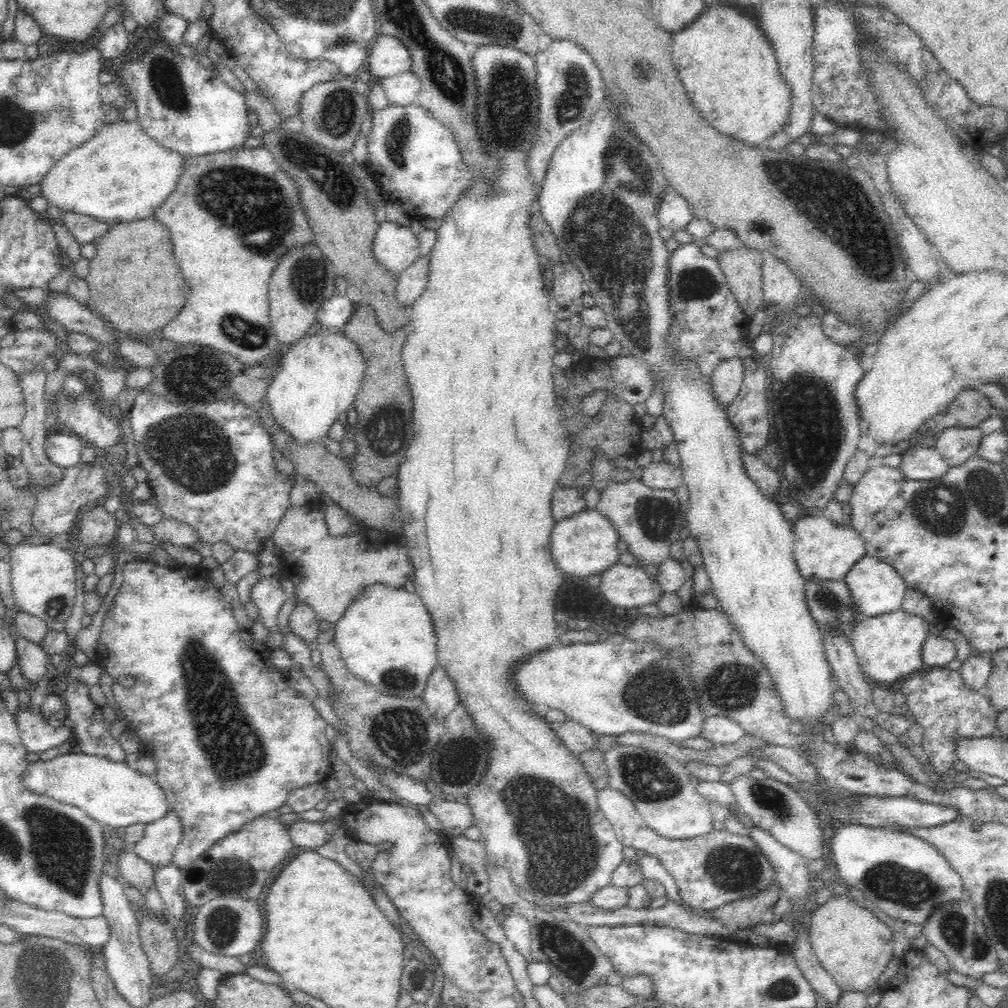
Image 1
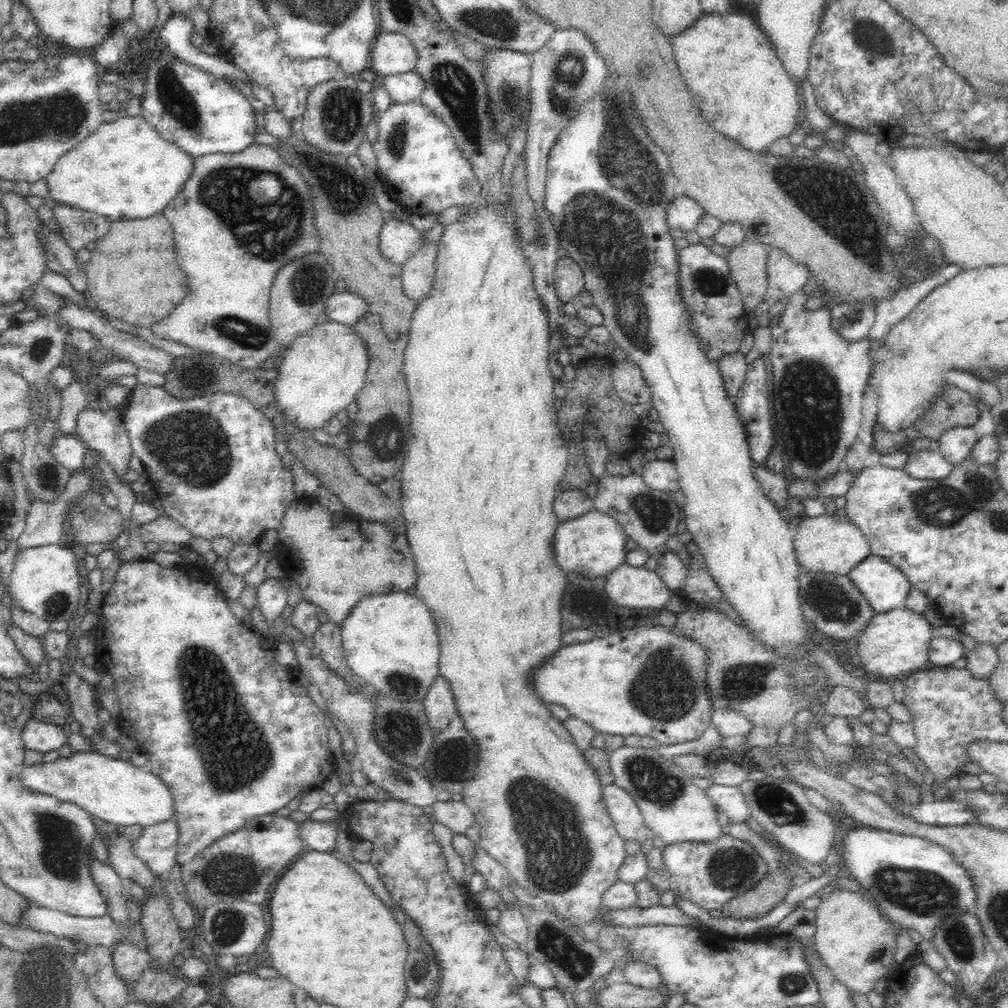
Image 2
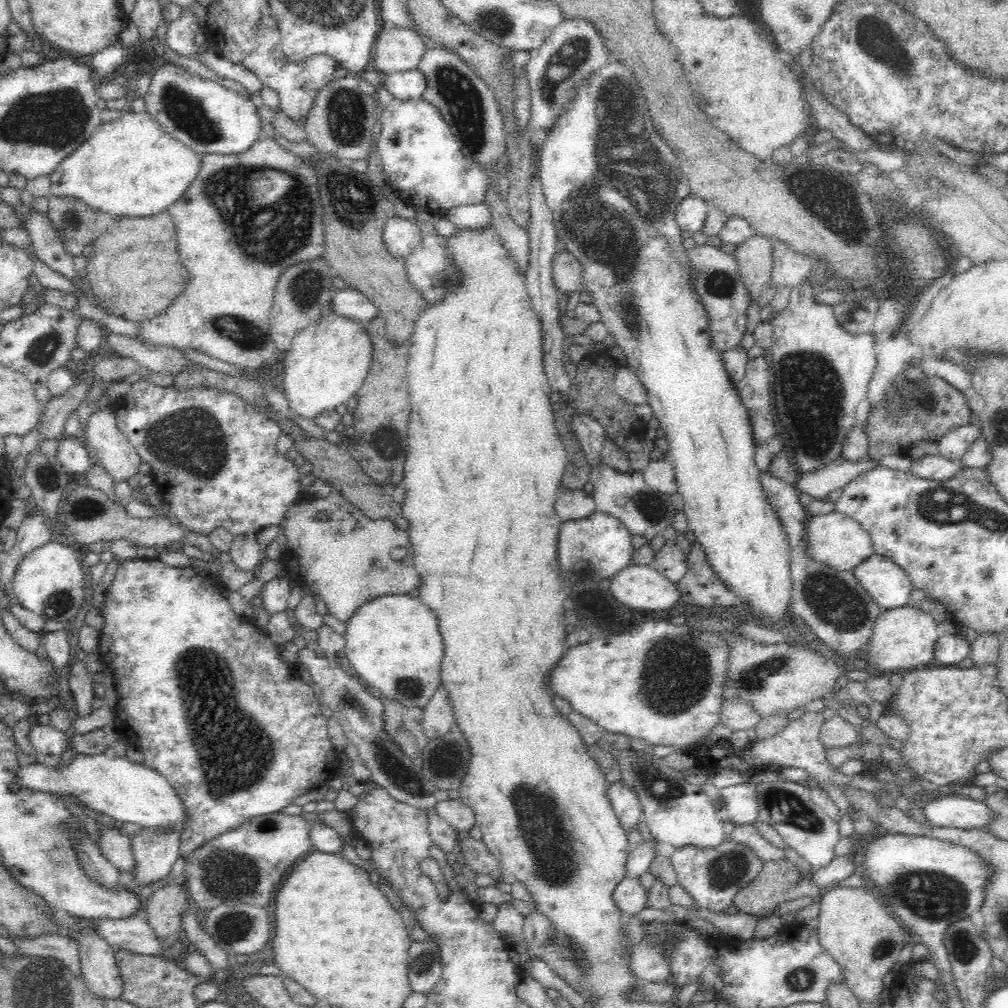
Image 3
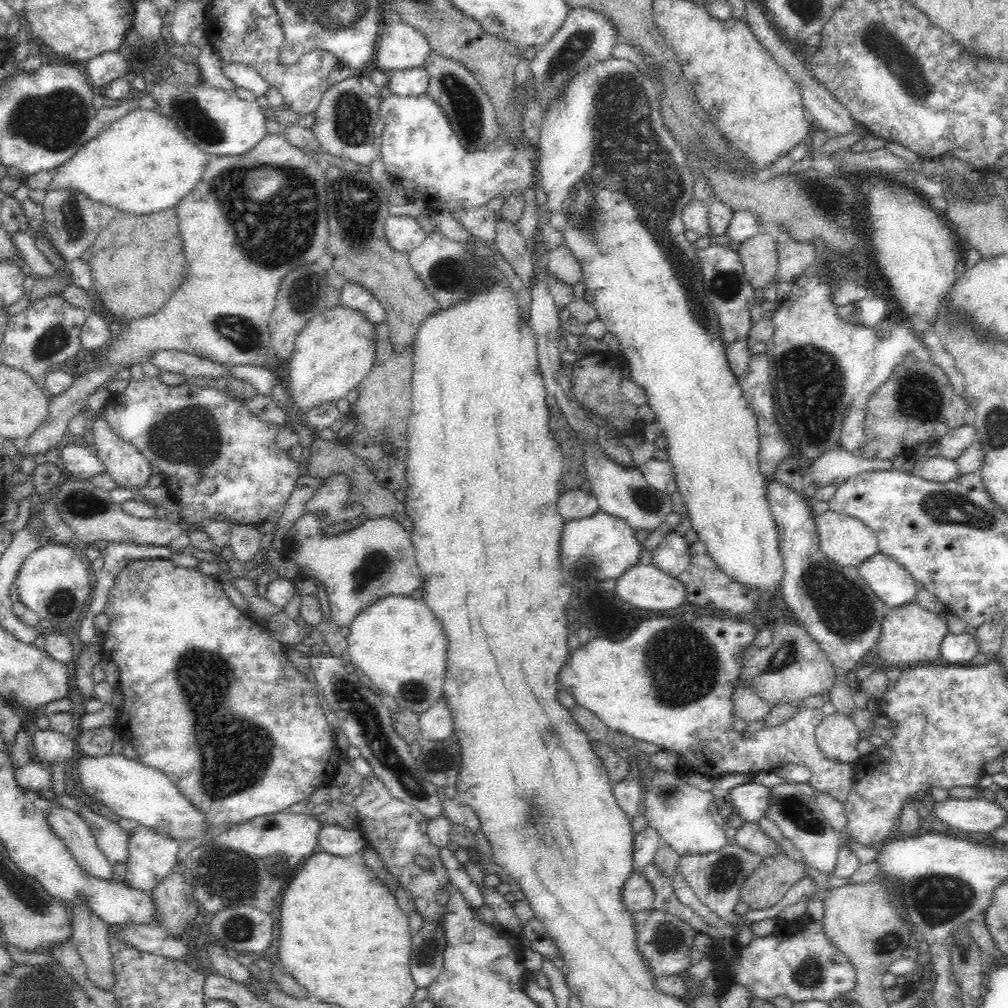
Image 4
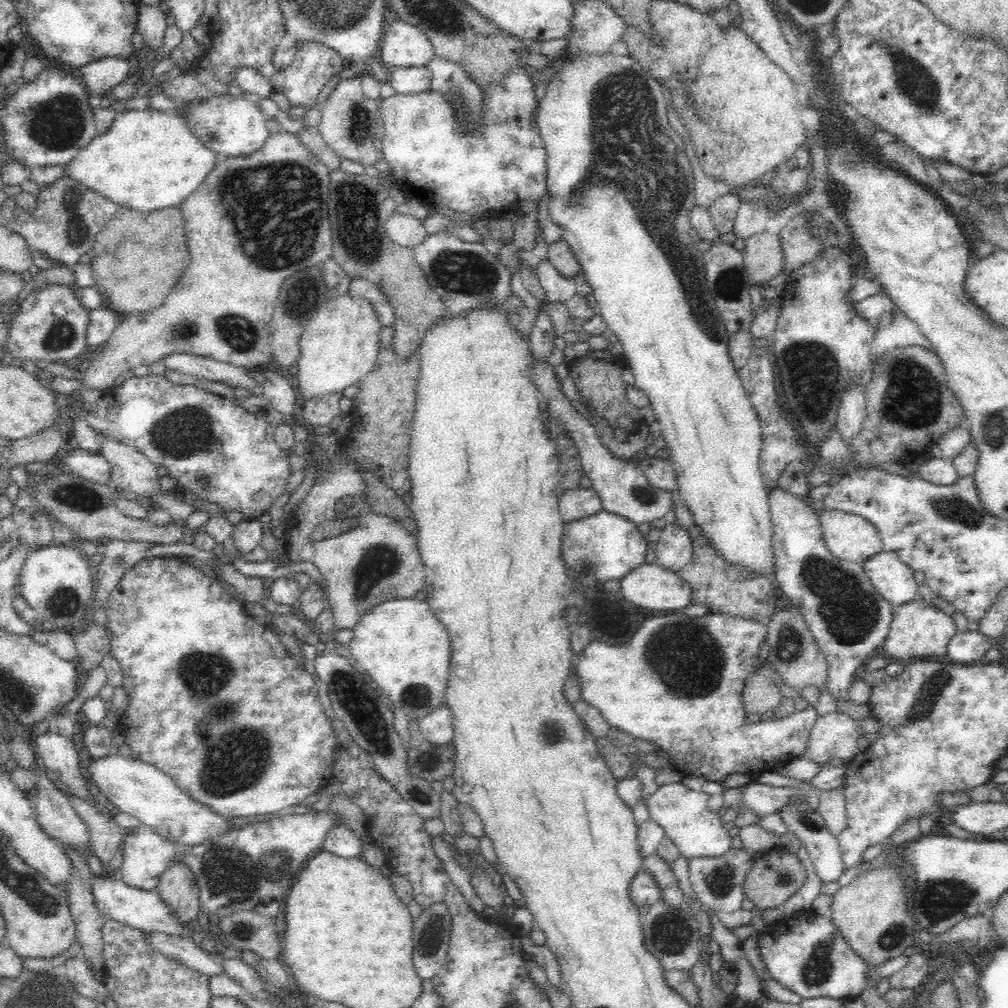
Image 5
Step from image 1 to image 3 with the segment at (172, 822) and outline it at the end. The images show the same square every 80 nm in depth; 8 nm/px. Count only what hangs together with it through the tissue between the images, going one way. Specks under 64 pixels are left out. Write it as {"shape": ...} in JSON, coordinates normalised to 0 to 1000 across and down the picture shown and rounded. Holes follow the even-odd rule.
{"shape":[[[143,821],[145,826],[140,835],[137,828],[130,831],[132,847],[131,869],[139,881],[159,875],[171,865],[173,855],[179,850],[179,826],[161,822]],[[142,839],[142,841],[138,841]]]}

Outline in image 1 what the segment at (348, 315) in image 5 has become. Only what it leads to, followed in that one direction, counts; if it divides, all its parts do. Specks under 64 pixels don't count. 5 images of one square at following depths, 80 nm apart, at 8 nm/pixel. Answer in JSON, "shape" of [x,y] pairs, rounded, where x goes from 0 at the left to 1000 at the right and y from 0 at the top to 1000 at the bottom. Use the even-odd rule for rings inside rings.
{"shape":[[[319,324],[310,333],[302,332],[292,341],[282,345],[282,355],[276,361],[268,385],[264,387],[264,396],[268,398],[270,412],[282,426],[286,426],[298,439],[315,438],[324,431],[327,422],[338,410],[343,410],[352,399],[363,369],[363,359],[357,343],[341,332],[338,324]]]}

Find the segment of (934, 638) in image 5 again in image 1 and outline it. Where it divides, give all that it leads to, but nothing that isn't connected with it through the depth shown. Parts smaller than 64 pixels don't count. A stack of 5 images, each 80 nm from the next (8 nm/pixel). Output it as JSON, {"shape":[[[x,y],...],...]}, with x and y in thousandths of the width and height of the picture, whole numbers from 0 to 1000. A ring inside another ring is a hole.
{"shape":[[[894,603],[853,615],[842,630],[854,667],[865,678],[885,681],[891,673],[918,664],[915,643],[921,633],[921,617]]]}

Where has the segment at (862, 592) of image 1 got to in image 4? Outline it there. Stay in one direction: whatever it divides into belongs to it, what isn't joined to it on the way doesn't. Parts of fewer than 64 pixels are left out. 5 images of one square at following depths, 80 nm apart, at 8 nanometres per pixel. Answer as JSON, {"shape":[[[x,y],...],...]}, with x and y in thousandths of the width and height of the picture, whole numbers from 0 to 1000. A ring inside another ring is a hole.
{"shape":[[[871,548],[851,563],[865,586],[883,603],[909,596],[909,577],[905,568],[884,552]]]}

